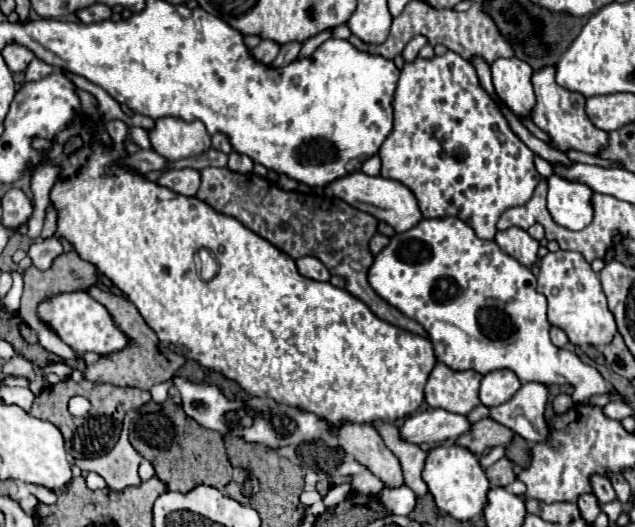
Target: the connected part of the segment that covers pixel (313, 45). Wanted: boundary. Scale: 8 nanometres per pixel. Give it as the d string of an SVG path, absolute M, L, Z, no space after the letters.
M330 29L328 31L322 31L322 33L318 33L316 37L312 37L310 41L306 41L304 45L302 45L302 49L300 49L300 53L298 53L298 59L302 59L302 57L306 57L306 55L310 55L310 53L314 53L328 37L330 37Z

